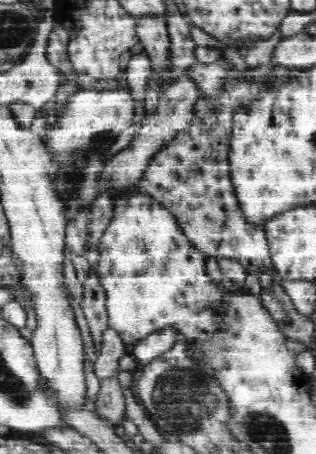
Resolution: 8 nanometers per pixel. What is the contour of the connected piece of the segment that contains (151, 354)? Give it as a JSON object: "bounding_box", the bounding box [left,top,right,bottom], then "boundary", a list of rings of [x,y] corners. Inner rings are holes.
{"bounding_box":[131,326,181,367],"boundary":[[[171,326],[160,328],[146,338],[137,341],[131,356],[136,360],[139,367],[143,367],[155,357],[159,357],[163,352],[170,350],[172,345],[180,340],[180,336],[181,334],[177,333],[176,328]]]}

